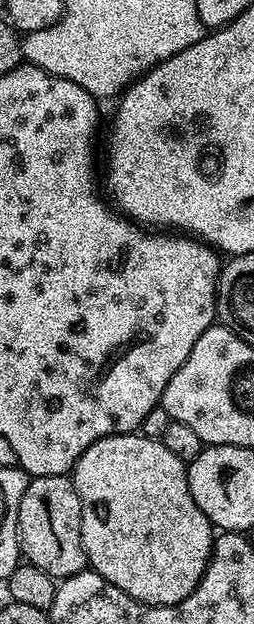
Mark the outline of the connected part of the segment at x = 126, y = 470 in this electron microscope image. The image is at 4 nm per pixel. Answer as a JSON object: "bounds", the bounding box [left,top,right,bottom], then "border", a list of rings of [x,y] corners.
{"bounds":[72,433,216,607],"border":[[[141,433],[104,437],[100,441],[88,445],[88,449],[84,449],[84,453],[74,463],[72,478],[76,493],[80,497],[80,509],[82,510],[80,533],[82,534],[82,544],[84,545],[89,570],[100,573],[100,577],[104,577],[104,581],[116,585],[116,589],[128,593],[128,597],[132,597],[137,603],[147,603],[157,607],[160,605],[176,605],[180,601],[184,601],[184,597],[188,597],[188,593],[192,593],[192,589],[196,589],[200,577],[204,577],[204,569],[208,565],[210,554],[214,548],[216,528],[211,523],[210,518],[202,512],[200,505],[196,505],[196,501],[188,489],[186,469],[187,464],[182,463],[180,457],[168,453],[168,449],[160,439],[150,439],[147,435]]]}

